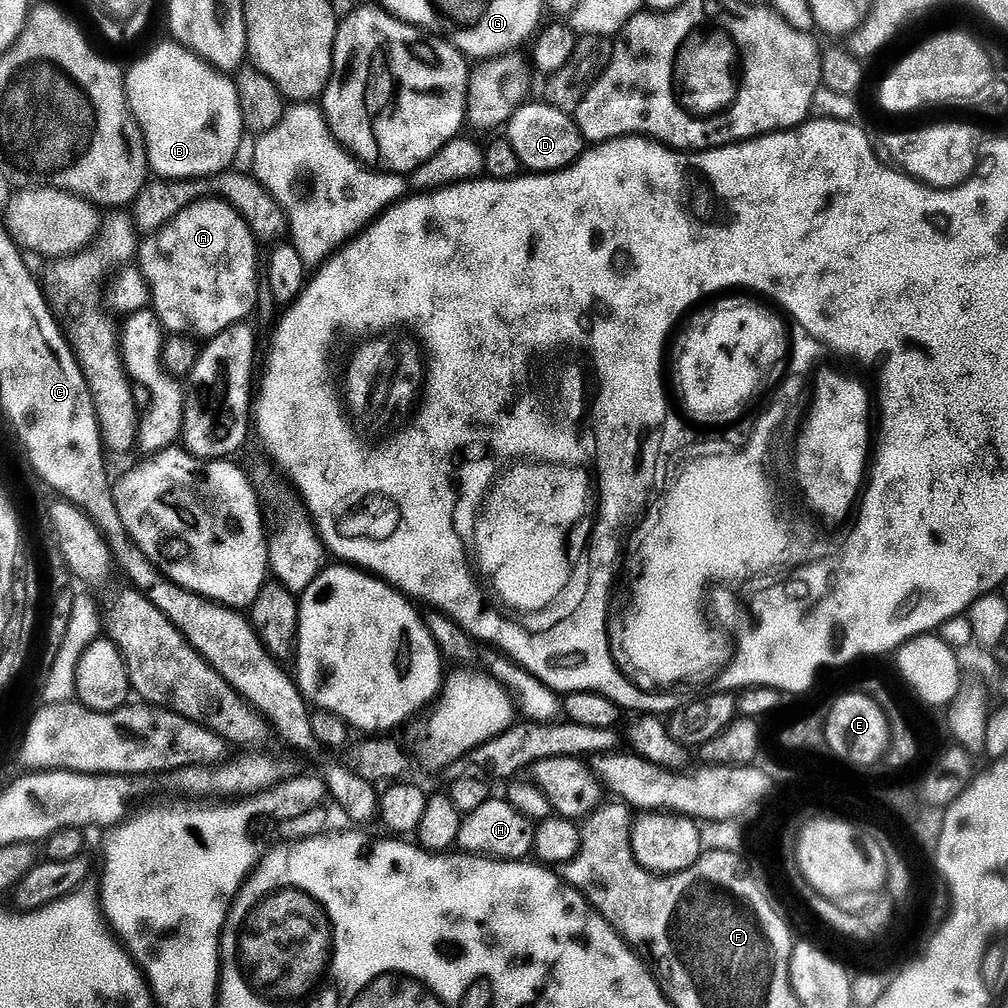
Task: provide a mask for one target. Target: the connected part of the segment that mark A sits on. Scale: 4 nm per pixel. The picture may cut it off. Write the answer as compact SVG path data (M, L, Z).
M219 198L196 200L189 208L179 212L165 228L161 228L159 232L155 233L154 239L145 240L148 241L145 244L143 241L138 248L138 268L151 288L150 304L155 311L156 319L169 333L192 334L188 332L197 332L198 335L204 336L203 338L211 338L218 335L219 332L225 332L227 328L232 328L249 319L248 315L256 308L256 248L258 249L258 241L253 236L250 226L241 218L238 210L232 208L231 204L227 204L225 200Z

